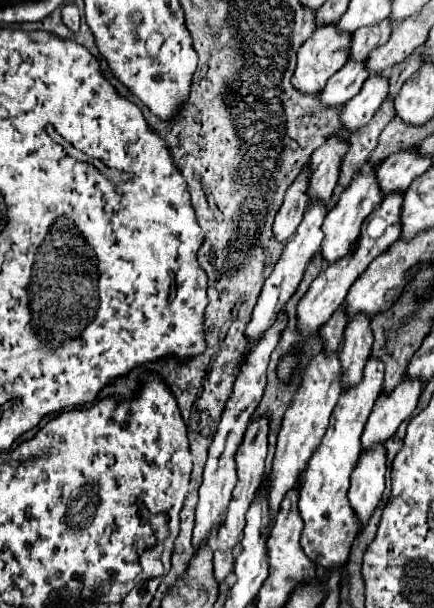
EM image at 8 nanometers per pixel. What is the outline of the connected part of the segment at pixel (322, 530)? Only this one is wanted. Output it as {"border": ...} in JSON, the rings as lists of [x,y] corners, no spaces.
{"border":[[[367,360],[365,370],[363,370],[363,380],[349,388],[345,394],[341,394],[339,404],[333,408],[331,420],[329,420],[329,428],[321,440],[321,444],[317,446],[317,450],[313,452],[303,478],[301,478],[301,486],[299,486],[299,514],[305,522],[303,534],[301,534],[301,548],[305,552],[305,556],[315,562],[321,568],[335,568],[339,564],[345,564],[349,558],[349,550],[357,532],[357,522],[355,522],[355,514],[353,508],[347,500],[347,488],[349,488],[349,480],[351,480],[351,470],[355,470],[355,462],[361,456],[361,440],[359,436],[363,434],[367,416],[371,414],[371,408],[375,404],[375,400],[379,398],[383,388],[383,364],[379,360]]]}

